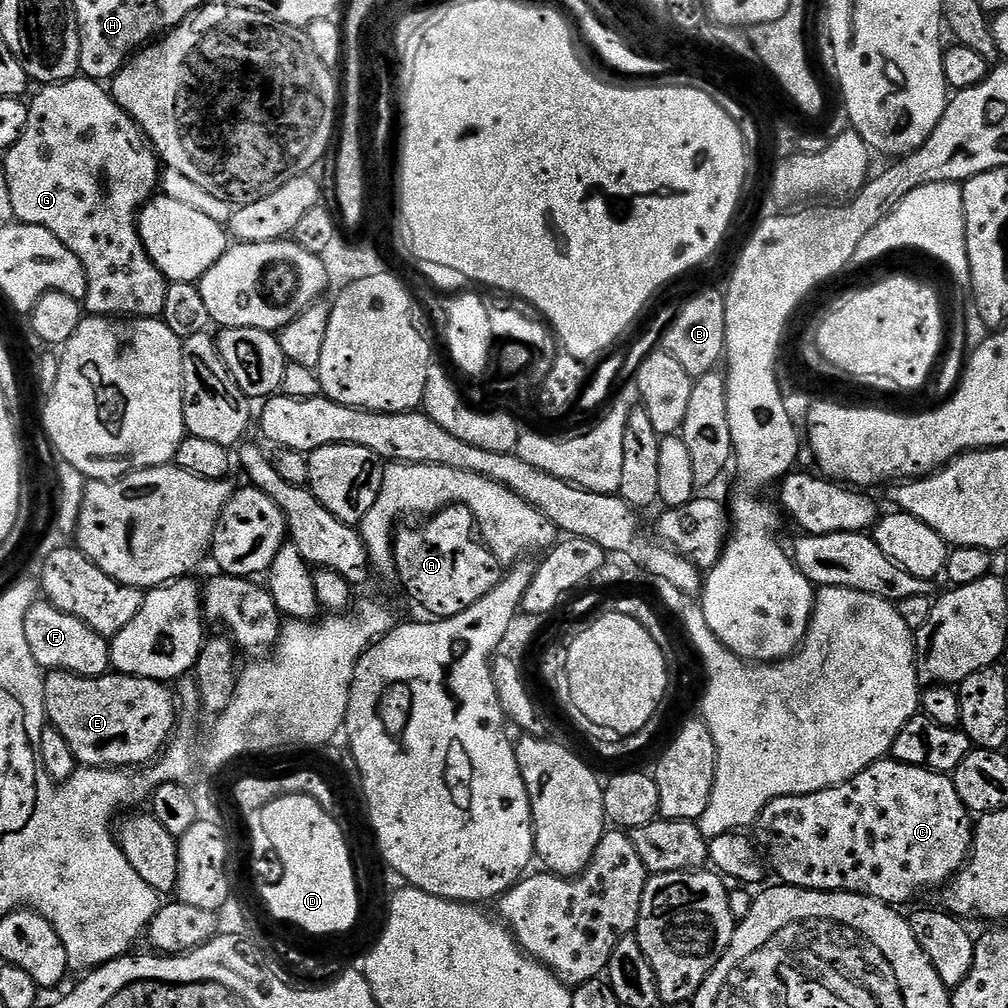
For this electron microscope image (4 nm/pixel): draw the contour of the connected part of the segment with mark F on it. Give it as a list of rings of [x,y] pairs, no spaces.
[[[37,598],[26,610],[26,643],[30,645],[30,654],[38,662],[41,670],[69,672],[79,676],[107,676],[112,668],[112,650],[109,641],[102,634],[90,630],[86,622],[74,618],[55,608],[43,598]]]

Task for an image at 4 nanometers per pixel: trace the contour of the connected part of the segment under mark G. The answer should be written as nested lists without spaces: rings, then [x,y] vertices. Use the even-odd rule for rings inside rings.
[[[77,78],[63,80],[60,84],[45,84],[39,91],[40,93],[28,104],[26,130],[22,130],[22,138],[18,138],[18,142],[14,142],[14,146],[3,153],[2,167],[5,170],[15,219],[22,224],[33,224],[50,230],[50,234],[54,234],[54,238],[58,238],[58,242],[62,242],[62,246],[66,246],[66,250],[70,250],[70,254],[74,254],[74,258],[78,258],[78,262],[82,262],[82,266],[86,270],[86,298],[82,302],[82,308],[88,316],[107,316],[109,318],[163,317],[169,281],[165,280],[164,275],[158,270],[158,266],[150,258],[148,251],[144,249],[138,227],[140,209],[153,199],[162,175],[162,168],[152,145],[148,143],[144,133],[140,131],[140,127],[126,114],[126,110],[122,110],[122,106],[118,106],[111,91],[103,83],[87,78]]]

